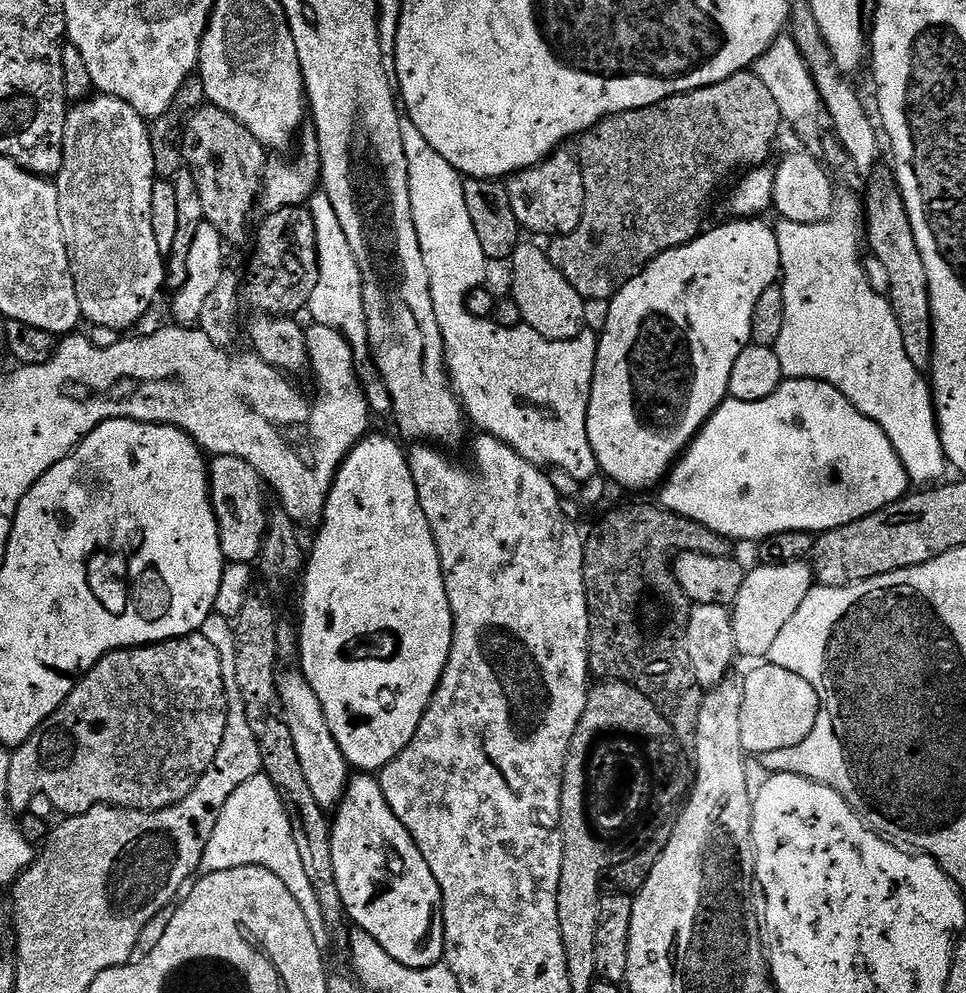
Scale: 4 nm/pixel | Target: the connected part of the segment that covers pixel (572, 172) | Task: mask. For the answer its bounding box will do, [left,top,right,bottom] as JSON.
[506,150,586,236]

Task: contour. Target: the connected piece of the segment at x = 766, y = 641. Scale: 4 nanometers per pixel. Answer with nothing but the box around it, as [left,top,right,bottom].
[731,563,814,662]

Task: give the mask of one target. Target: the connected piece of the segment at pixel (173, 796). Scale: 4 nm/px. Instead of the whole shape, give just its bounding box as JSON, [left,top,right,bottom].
[8,634,228,816]

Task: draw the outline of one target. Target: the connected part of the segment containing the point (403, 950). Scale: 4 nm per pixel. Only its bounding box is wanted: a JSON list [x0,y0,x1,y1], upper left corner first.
[330,774,444,968]

